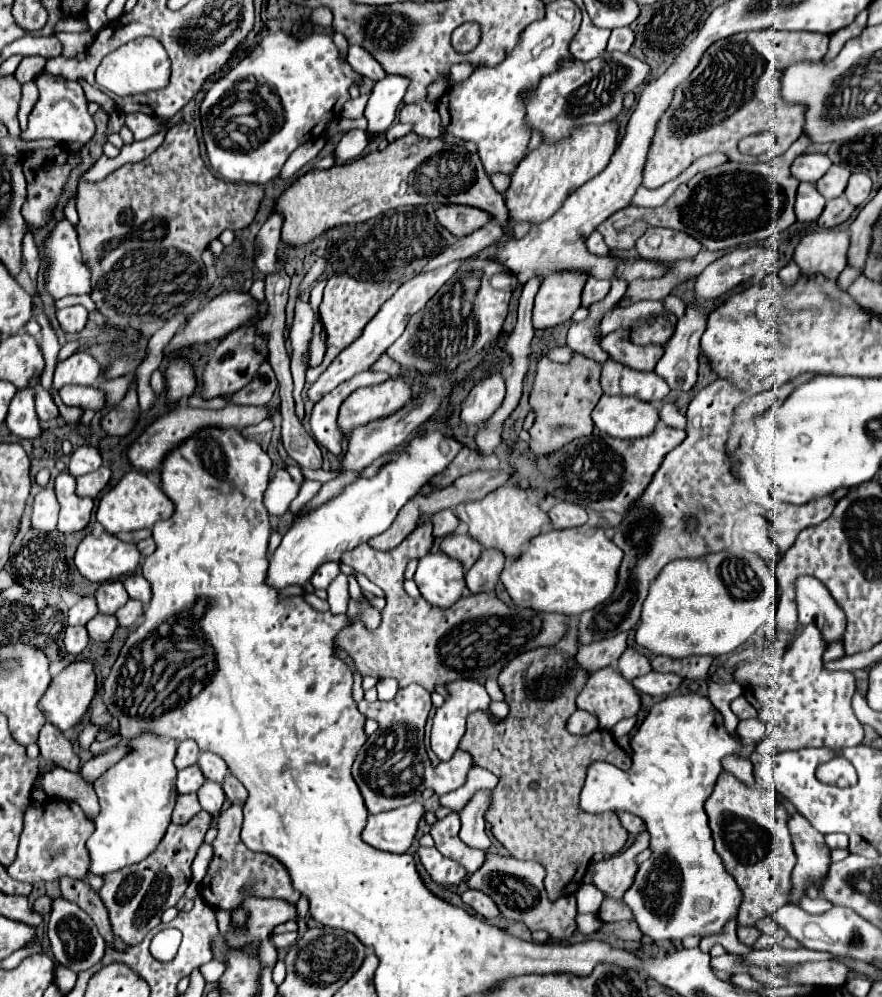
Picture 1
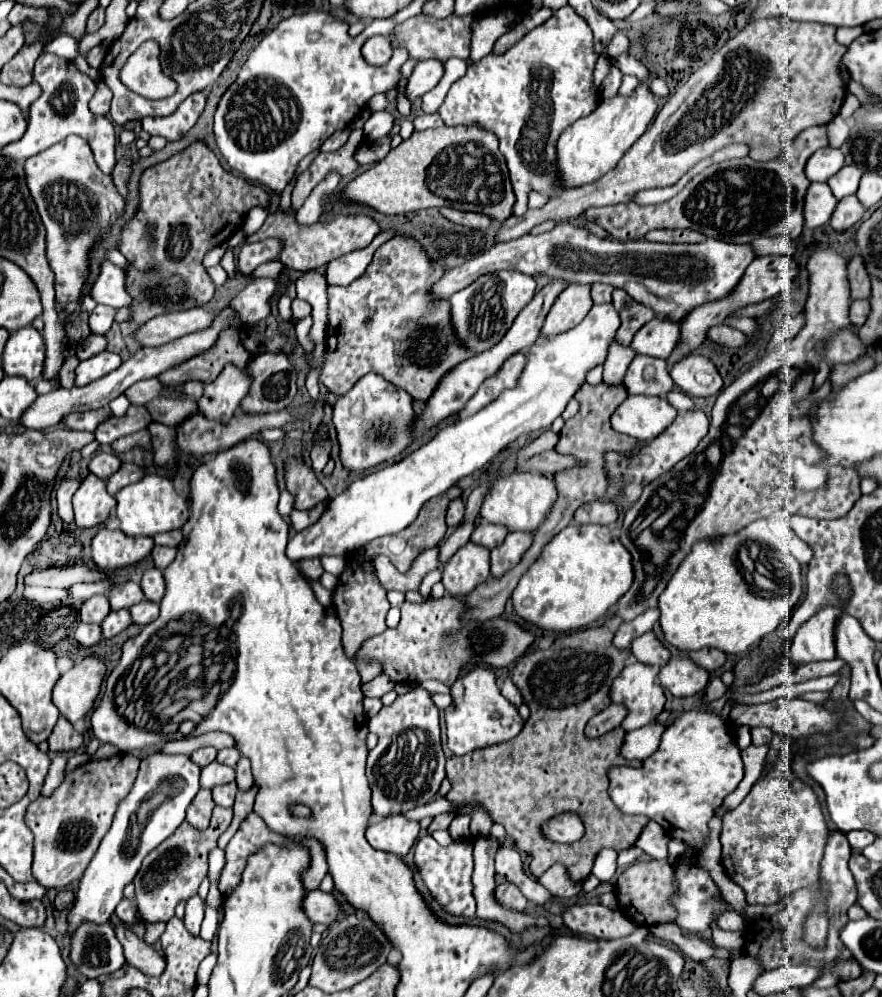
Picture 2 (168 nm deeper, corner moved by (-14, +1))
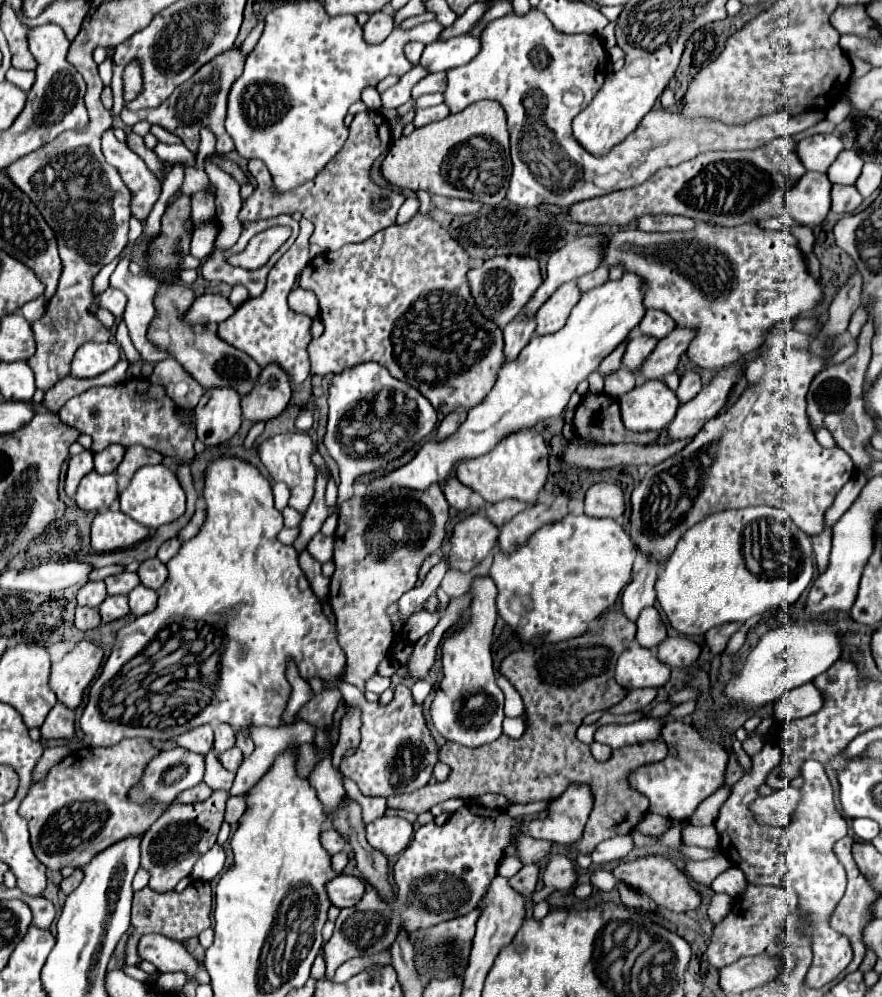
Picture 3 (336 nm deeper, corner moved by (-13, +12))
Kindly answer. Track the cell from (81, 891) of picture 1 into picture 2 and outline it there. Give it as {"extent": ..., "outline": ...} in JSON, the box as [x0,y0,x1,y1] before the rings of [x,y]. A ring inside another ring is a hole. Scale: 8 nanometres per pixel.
{"extent":[113,924,163,976],"outline":[[[113,924],[113,930],[117,934],[117,940],[121,942],[125,950],[125,958],[131,966],[139,968],[147,976],[159,976],[163,972],[163,956],[149,944],[145,944],[141,938],[137,938],[131,930],[125,930],[125,924]]]}

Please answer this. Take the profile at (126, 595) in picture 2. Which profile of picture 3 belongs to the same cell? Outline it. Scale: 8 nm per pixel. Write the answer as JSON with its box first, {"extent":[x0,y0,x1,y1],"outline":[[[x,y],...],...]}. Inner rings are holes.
{"extent":[104,571,140,595],"outline":[[[124,571],[120,575],[106,577],[104,583],[108,587],[108,595],[128,595],[134,587],[140,585],[140,577],[138,577],[138,573]]]}

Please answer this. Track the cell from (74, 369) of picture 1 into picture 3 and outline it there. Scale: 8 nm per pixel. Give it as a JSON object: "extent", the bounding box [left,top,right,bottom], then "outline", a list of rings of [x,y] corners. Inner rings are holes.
{"extent":[72,343,120,377],"outline":[[[84,343],[72,359],[72,377],[96,377],[120,359],[120,347],[116,343]]]}

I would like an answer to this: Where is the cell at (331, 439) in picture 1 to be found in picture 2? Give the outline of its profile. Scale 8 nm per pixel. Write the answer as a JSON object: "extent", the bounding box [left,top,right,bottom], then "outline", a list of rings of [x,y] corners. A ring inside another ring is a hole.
{"extent":[333,374,413,472],"outline":[[[365,374],[355,386],[341,396],[333,406],[333,424],[341,444],[341,462],[351,472],[367,470],[375,464],[395,458],[411,442],[403,436],[403,424],[413,412],[413,398],[403,390],[387,382],[379,374]]]}

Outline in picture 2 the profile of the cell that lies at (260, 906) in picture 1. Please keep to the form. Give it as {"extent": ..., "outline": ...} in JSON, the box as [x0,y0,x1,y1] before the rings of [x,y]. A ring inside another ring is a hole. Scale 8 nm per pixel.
{"extent":[301,890,339,926],"outline":[[[321,890],[307,892],[307,896],[301,902],[301,908],[311,922],[319,922],[325,926],[333,924],[339,914],[339,908],[337,908],[333,894],[325,894]]]}

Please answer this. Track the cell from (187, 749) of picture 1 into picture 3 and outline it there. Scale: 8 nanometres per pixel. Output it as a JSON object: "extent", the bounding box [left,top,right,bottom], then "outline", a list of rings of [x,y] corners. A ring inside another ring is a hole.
{"extent":[176,725,212,755],"outline":[[[202,725],[202,727],[196,727],[192,731],[186,731],[176,739],[176,743],[180,747],[188,749],[188,751],[206,755],[212,749],[212,727],[210,725]]]}

